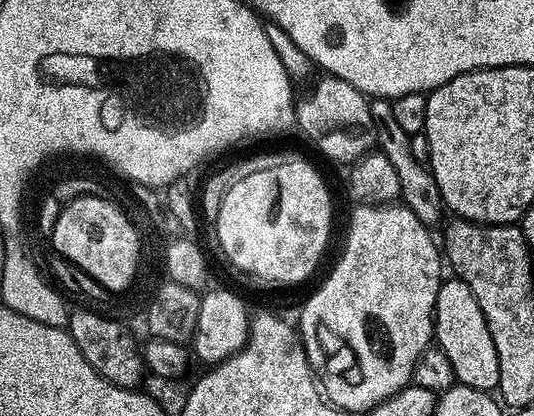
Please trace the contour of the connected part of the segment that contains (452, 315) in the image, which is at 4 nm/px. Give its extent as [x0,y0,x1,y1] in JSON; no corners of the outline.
[433,276,499,392]

